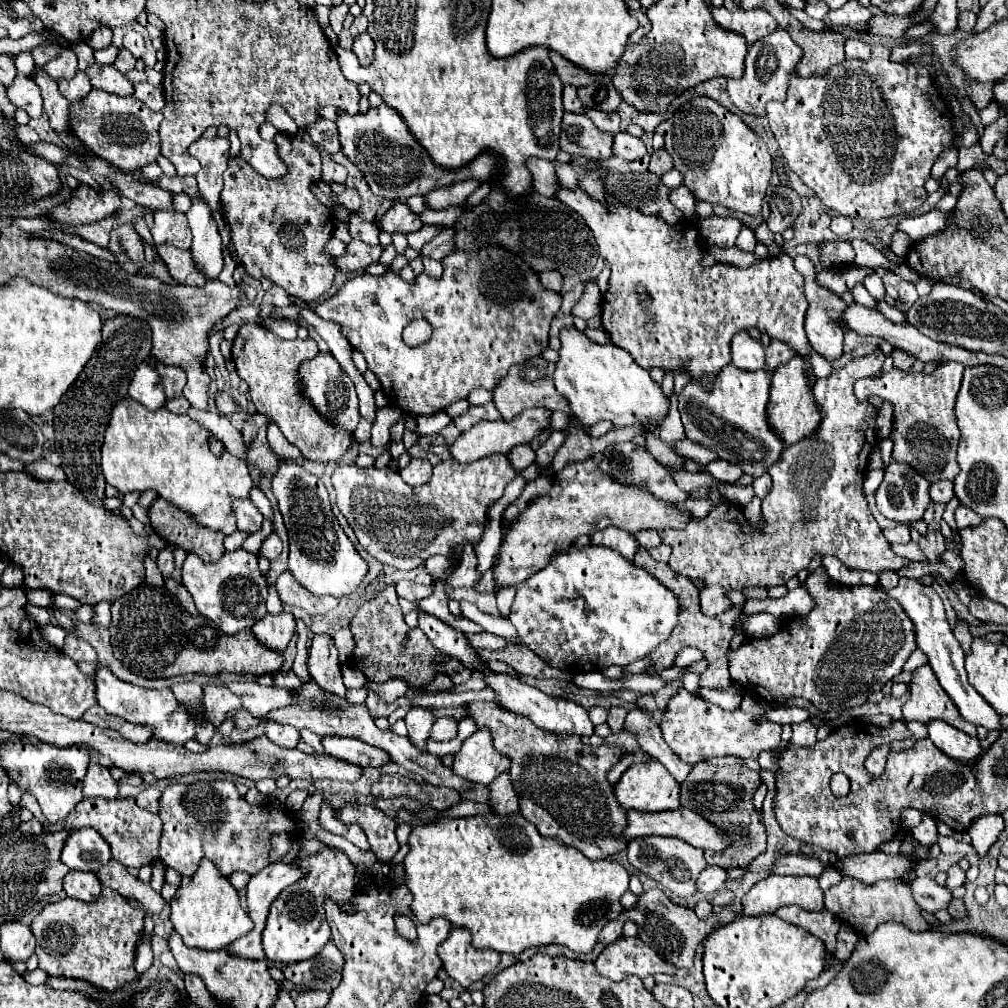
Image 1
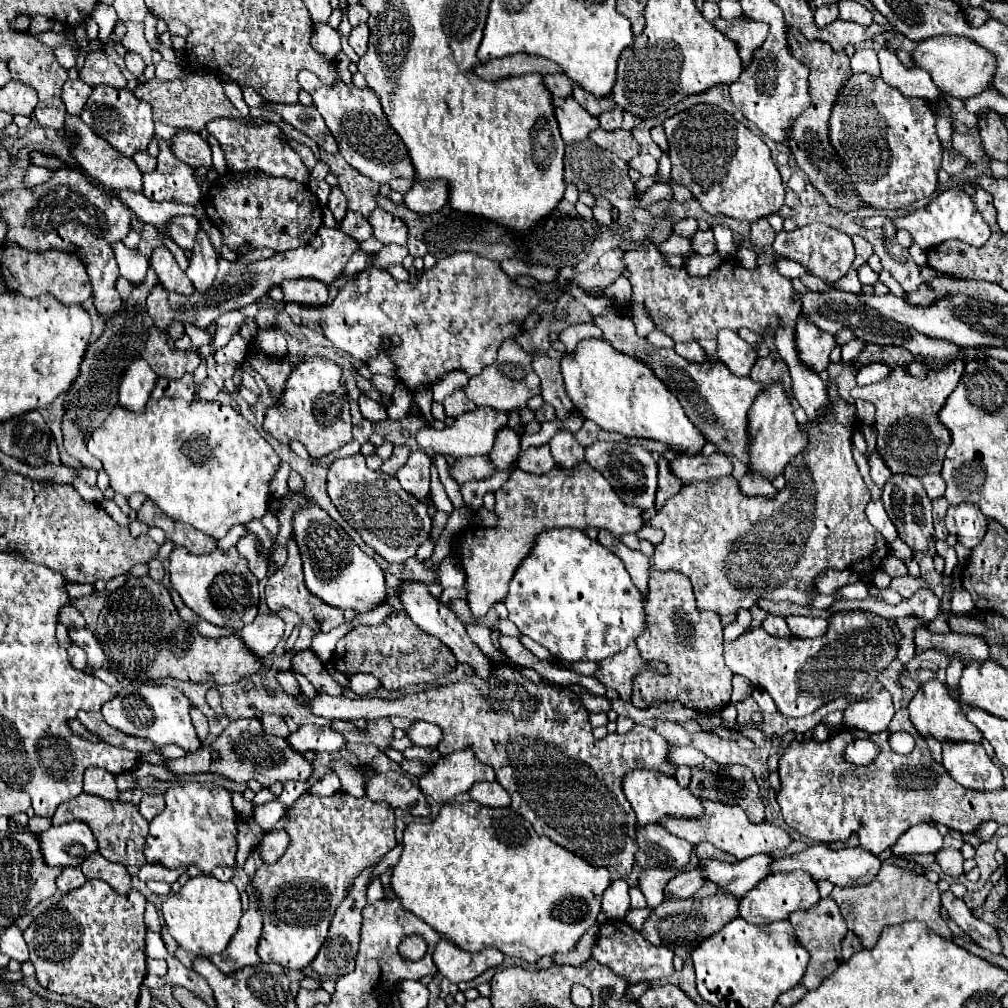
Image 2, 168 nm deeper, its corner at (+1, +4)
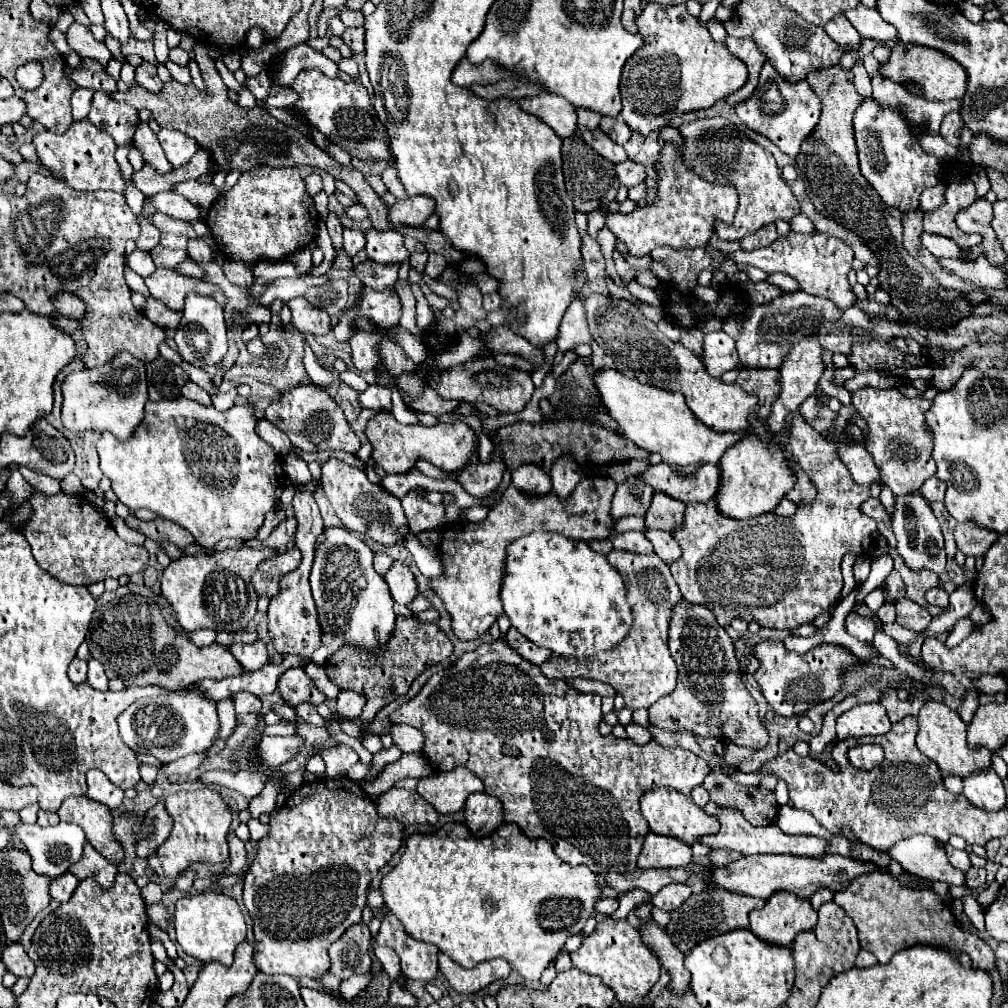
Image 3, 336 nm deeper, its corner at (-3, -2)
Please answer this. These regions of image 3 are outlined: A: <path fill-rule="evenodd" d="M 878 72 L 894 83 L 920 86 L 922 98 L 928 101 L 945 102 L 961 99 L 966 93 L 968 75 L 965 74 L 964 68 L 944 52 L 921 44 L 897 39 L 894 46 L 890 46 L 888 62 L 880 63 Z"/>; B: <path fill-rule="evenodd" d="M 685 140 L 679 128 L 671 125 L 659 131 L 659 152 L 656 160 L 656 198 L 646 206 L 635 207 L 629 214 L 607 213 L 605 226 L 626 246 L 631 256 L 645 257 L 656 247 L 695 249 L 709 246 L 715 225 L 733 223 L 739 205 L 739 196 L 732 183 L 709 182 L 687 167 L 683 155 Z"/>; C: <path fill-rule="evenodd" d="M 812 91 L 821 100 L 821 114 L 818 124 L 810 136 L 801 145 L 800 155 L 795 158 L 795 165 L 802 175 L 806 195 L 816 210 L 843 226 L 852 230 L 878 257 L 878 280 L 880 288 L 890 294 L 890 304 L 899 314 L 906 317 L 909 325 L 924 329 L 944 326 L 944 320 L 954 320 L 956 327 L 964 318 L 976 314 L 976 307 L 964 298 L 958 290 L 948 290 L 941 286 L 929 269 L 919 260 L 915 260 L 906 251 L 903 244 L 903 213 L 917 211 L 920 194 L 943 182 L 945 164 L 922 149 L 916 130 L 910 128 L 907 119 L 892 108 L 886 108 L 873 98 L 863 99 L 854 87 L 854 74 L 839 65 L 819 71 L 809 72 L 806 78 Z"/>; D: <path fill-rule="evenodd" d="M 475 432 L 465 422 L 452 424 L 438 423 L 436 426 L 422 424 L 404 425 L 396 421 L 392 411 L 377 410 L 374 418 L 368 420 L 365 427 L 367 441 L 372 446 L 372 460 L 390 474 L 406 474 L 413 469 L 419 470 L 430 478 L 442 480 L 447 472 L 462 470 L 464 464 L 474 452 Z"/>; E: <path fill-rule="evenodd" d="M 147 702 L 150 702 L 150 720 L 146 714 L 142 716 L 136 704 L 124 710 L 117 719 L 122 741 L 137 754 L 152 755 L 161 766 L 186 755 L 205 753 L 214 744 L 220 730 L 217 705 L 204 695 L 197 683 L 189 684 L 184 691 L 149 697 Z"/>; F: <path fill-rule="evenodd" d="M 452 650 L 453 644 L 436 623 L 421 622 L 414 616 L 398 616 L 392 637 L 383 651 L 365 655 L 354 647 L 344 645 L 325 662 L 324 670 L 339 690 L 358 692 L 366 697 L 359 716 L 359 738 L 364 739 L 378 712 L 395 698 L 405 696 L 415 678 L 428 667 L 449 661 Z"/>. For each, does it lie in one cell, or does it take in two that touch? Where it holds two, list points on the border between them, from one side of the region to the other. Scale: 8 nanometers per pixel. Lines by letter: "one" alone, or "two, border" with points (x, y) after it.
A: one
B: two, border (661, 149), (666, 143), (673, 143), (681, 149)
C: two, border (863, 99), (852, 116), (852, 135), (861, 175), (884, 202), (902, 213)
D: two, border (415, 468), (420, 460), (425, 460), (446, 472)
E: one
F: one

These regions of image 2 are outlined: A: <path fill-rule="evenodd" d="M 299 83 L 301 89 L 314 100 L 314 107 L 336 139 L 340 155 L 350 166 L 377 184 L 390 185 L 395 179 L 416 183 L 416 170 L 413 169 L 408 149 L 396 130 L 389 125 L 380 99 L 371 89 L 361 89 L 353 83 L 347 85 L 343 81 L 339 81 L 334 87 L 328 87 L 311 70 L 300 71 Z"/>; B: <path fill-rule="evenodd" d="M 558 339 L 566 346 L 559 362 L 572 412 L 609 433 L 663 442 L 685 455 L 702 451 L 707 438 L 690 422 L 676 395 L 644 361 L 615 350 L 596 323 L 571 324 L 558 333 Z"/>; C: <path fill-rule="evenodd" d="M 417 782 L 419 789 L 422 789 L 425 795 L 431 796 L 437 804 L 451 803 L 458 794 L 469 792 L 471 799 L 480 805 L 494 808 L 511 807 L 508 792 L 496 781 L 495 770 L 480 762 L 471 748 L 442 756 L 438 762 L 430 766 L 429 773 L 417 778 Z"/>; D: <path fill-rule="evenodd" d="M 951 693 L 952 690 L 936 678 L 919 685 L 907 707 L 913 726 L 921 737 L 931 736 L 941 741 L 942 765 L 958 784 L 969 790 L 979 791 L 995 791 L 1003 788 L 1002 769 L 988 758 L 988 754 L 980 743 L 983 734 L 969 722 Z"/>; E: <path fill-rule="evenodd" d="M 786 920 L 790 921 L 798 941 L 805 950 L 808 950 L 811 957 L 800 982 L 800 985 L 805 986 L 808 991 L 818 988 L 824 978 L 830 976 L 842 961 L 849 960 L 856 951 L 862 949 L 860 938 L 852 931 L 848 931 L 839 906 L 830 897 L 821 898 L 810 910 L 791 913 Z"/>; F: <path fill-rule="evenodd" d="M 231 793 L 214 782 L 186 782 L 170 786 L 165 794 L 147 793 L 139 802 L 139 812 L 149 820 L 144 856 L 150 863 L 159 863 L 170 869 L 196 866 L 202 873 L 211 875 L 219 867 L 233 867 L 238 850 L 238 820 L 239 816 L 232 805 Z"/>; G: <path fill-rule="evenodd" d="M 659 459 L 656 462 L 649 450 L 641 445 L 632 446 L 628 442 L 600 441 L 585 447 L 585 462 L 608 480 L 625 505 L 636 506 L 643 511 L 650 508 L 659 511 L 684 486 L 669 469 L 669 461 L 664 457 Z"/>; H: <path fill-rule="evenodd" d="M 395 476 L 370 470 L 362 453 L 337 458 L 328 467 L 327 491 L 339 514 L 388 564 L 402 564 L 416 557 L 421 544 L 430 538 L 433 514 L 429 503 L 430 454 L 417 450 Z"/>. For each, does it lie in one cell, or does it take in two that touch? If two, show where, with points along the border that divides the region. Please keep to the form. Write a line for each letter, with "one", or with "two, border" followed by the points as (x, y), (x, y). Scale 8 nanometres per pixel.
A: one
B: two, border (604, 340), (593, 337), (582, 339), (573, 350), (566, 352)
C: two, border (495, 781), (482, 780), (475, 782), (469, 791)
D: two, border (941, 741), (958, 740), (979, 743)
E: two, border (848, 931), (840, 943), (840, 956), (843, 960)
F: two, border (163, 794), (163, 808), (149, 821)
G: two, border (657, 462), (657, 485), (655, 508)
H: two, border (395, 475), (398, 482), (407, 491), (417, 497), (428, 498)

